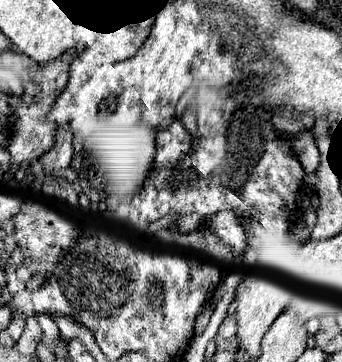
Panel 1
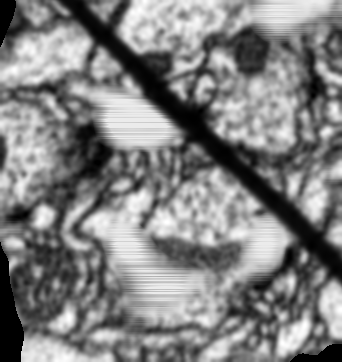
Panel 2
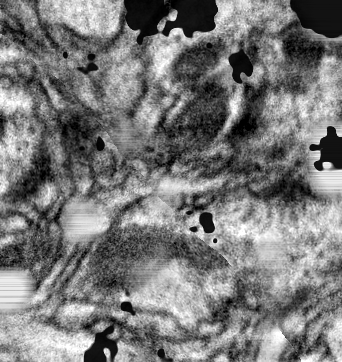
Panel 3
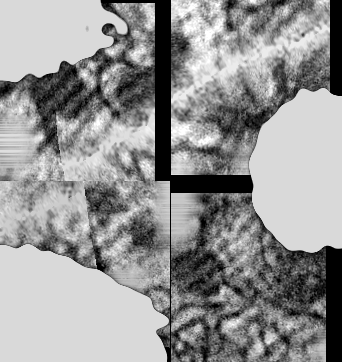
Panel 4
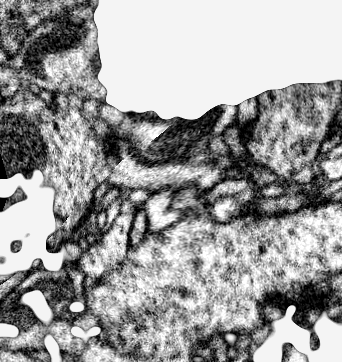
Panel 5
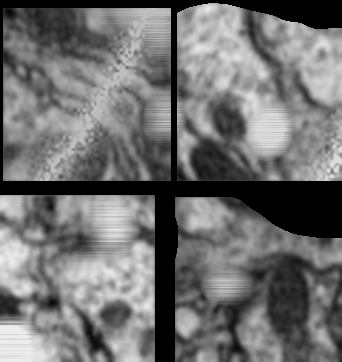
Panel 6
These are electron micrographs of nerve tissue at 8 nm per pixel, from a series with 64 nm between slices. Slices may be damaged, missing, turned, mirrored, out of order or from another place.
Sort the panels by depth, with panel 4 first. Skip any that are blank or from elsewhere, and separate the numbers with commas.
4, 1, 6, 3, 2, 5

